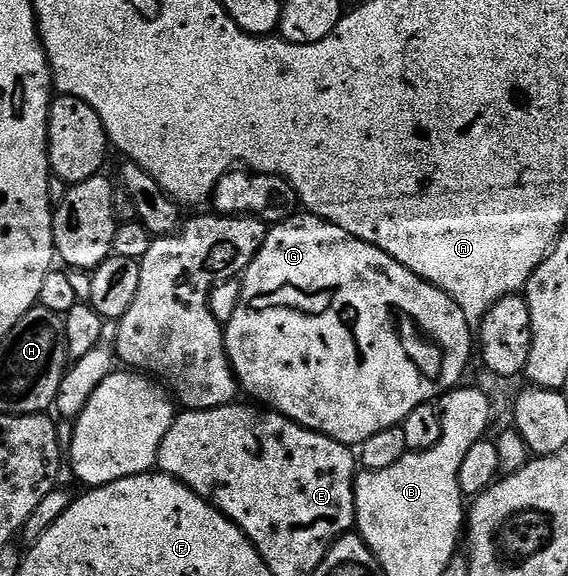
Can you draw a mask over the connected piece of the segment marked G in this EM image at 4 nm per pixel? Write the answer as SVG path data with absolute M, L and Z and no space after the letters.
M295 214L290 216L284 223L273 225L266 233L264 246L260 246L256 258L252 258L252 262L242 273L240 283L242 283L242 293L238 296L238 305L235 306L234 313L230 316L230 321L225 321L224 331L226 334L226 353L230 359L231 366L234 368L234 376L238 379L241 391L243 393L247 392L251 396L251 398L249 397L251 401L278 412L289 420L295 420L296 423L303 424L306 428L311 428L313 432L324 434L328 438L347 446L360 446L368 438L372 438L372 434L380 434L380 430L399 427L402 421L408 418L408 414L412 414L412 410L416 410L416 406L437 401L445 396L451 388L457 388L463 383L462 375L465 374L466 367L470 364L470 328L472 328L472 322L466 317L464 310L460 310L460 306L456 306L454 299L448 294L444 294L444 290L440 290L435 284L429 284L412 270L400 266L400 262L396 262L396 258L392 258L384 250L380 250L376 246L372 246L368 242L348 234L348 230L340 230L340 226L332 226L332 222L328 222L324 218L309 214Z

